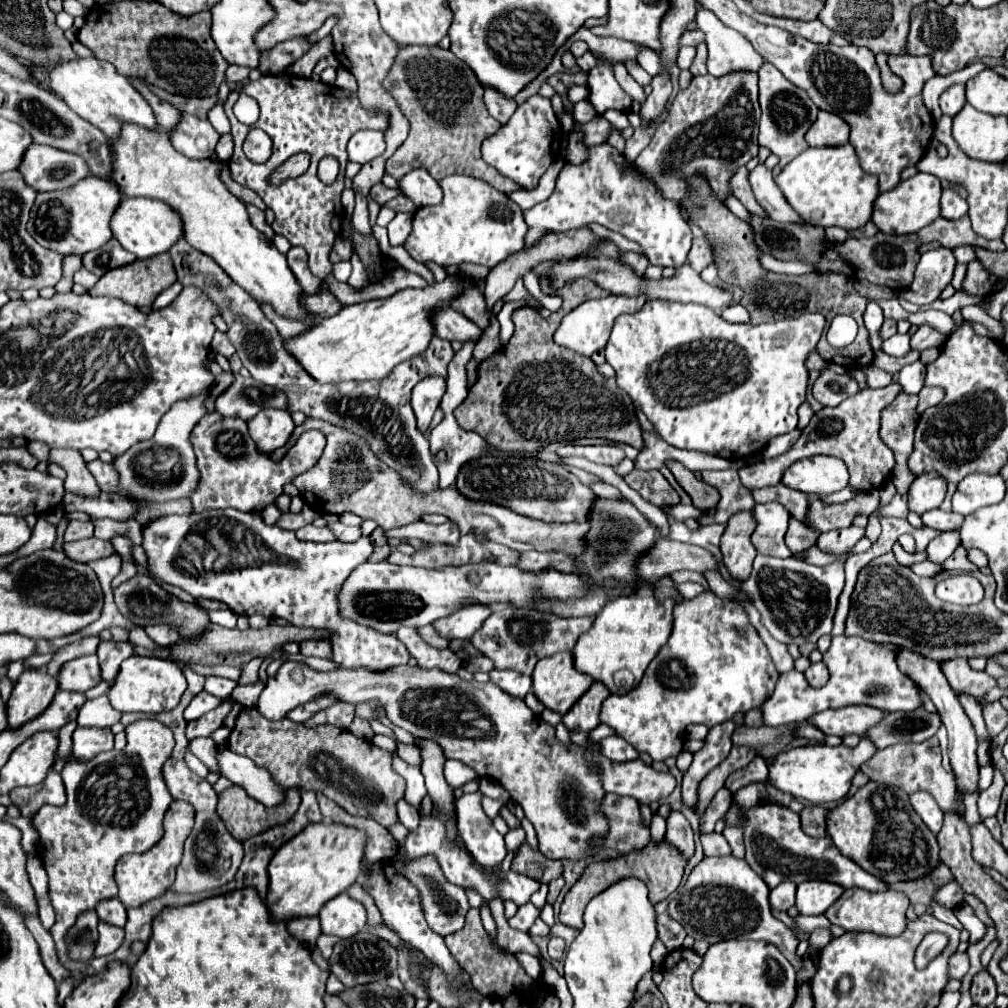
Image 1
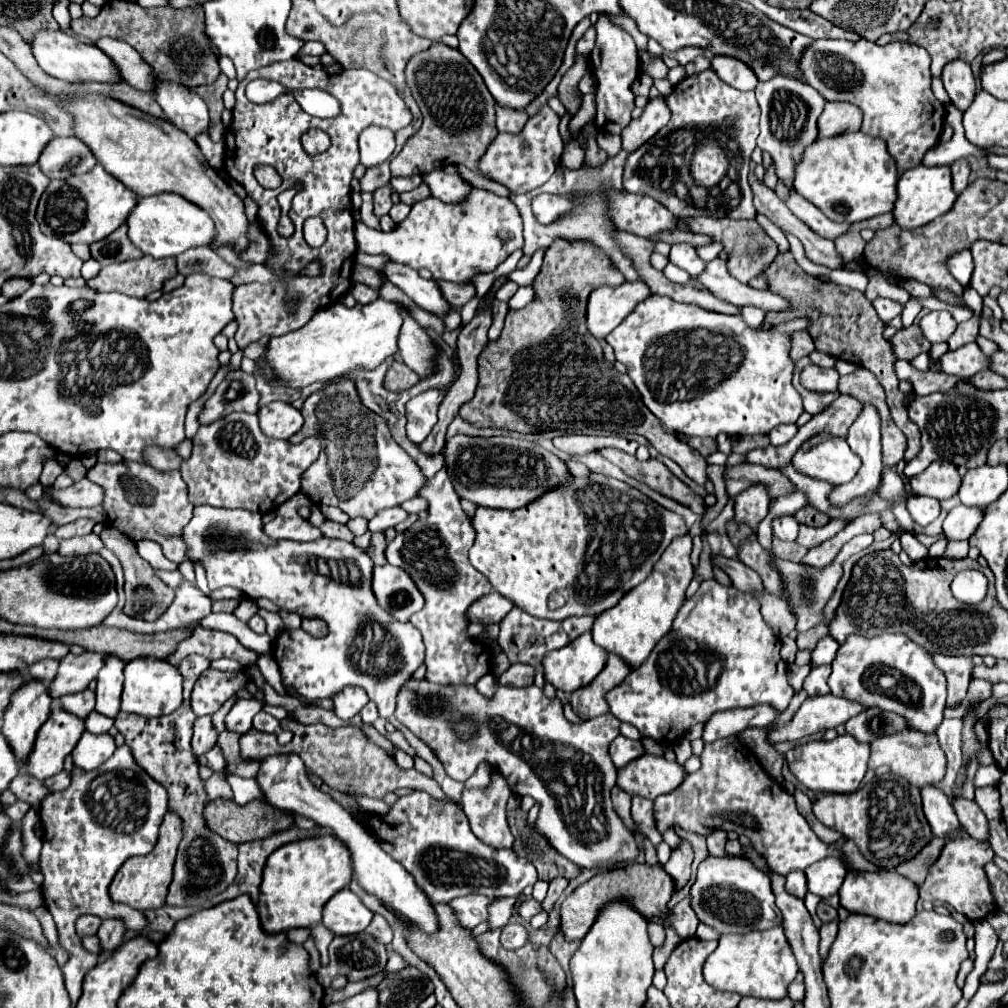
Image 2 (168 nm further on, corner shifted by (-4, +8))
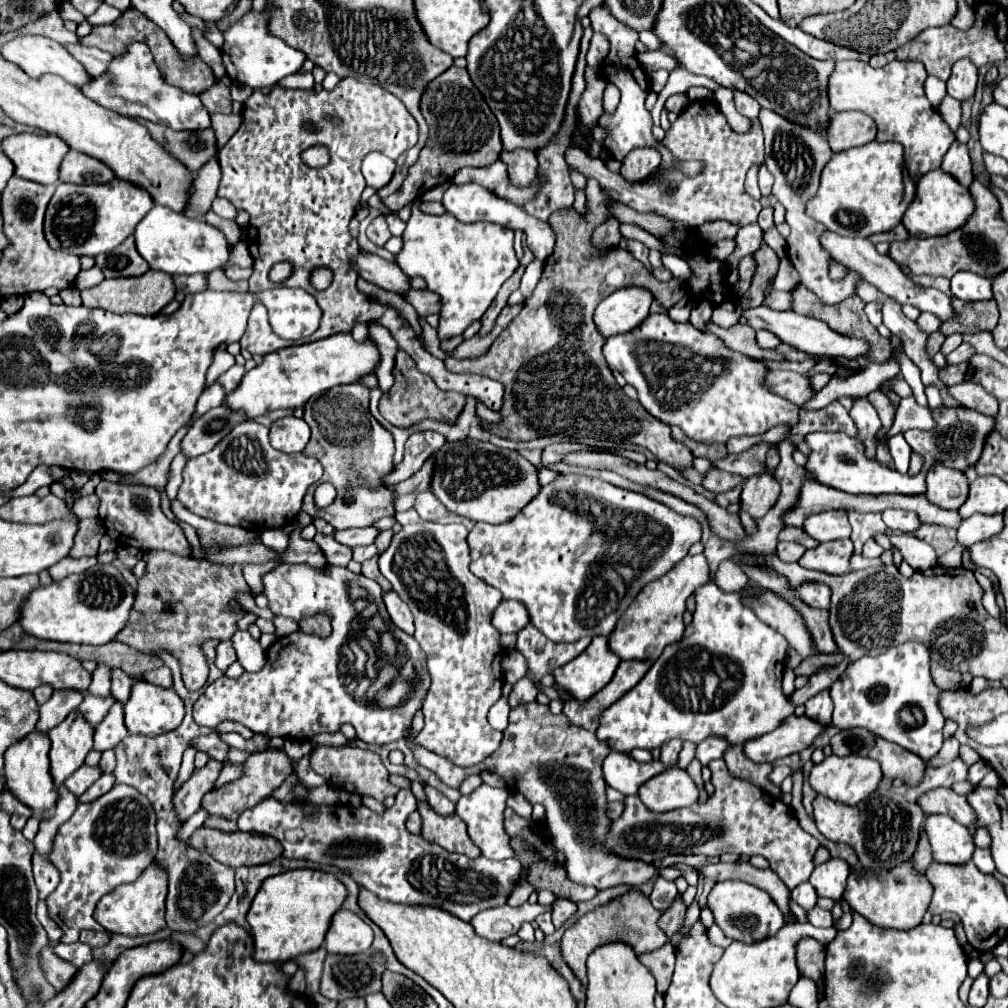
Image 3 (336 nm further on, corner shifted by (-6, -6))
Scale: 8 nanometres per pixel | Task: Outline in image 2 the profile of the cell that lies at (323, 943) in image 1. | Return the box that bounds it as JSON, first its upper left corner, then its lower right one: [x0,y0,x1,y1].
[311,923,335,967]

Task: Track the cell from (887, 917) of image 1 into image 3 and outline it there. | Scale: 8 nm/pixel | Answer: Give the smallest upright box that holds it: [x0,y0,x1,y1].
[843,863,933,929]

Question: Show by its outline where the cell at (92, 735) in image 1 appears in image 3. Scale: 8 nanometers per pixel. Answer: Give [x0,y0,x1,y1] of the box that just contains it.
[63,765,101,795]

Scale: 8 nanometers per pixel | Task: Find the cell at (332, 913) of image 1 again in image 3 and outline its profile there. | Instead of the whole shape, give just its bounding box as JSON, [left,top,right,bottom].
[325,909,373,955]

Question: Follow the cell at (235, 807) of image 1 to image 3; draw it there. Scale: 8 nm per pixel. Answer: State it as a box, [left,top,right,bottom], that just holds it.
[189,827,283,869]

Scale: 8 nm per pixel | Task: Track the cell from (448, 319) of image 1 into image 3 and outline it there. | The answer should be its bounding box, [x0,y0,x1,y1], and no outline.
[355,253,411,295]

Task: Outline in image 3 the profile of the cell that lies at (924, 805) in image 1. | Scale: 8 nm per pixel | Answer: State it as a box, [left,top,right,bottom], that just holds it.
[925,815,975,863]

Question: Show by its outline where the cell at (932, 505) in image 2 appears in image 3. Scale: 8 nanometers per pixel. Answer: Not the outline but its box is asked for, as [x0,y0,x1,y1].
[883,509,923,533]

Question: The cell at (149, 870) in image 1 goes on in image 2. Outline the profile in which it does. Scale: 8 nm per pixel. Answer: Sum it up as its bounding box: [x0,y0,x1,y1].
[109,813,181,911]

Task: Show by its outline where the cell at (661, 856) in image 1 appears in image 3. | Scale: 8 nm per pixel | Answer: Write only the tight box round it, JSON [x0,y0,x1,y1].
[561,889,667,987]

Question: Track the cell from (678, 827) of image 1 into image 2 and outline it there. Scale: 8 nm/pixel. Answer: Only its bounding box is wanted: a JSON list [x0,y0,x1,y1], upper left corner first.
[665,841,693,891]

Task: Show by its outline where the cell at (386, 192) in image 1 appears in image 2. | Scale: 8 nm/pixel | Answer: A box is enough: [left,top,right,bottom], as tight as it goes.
[373,185,391,217]

